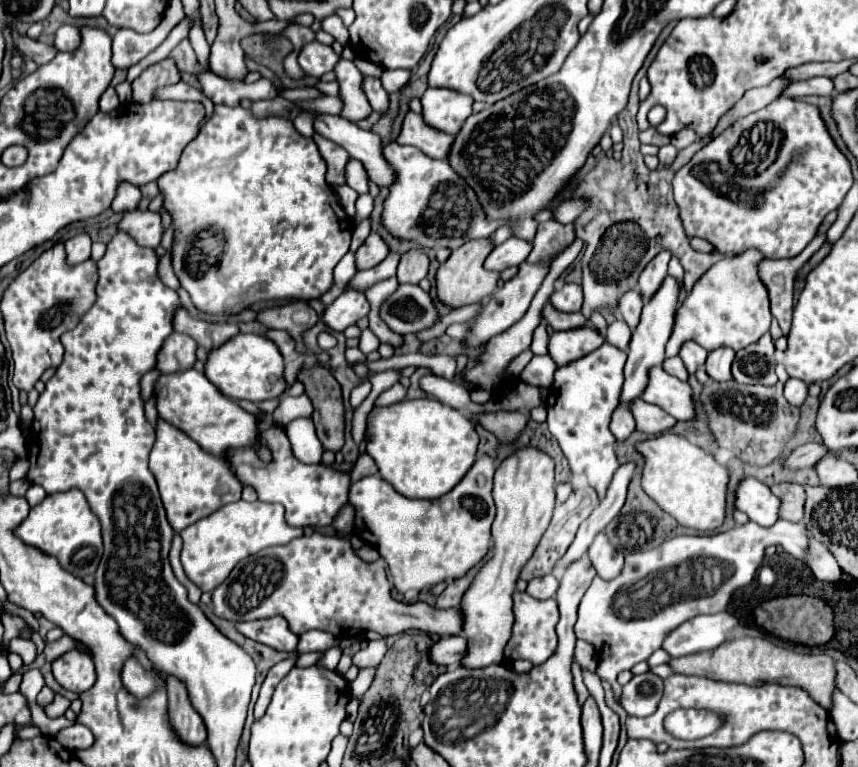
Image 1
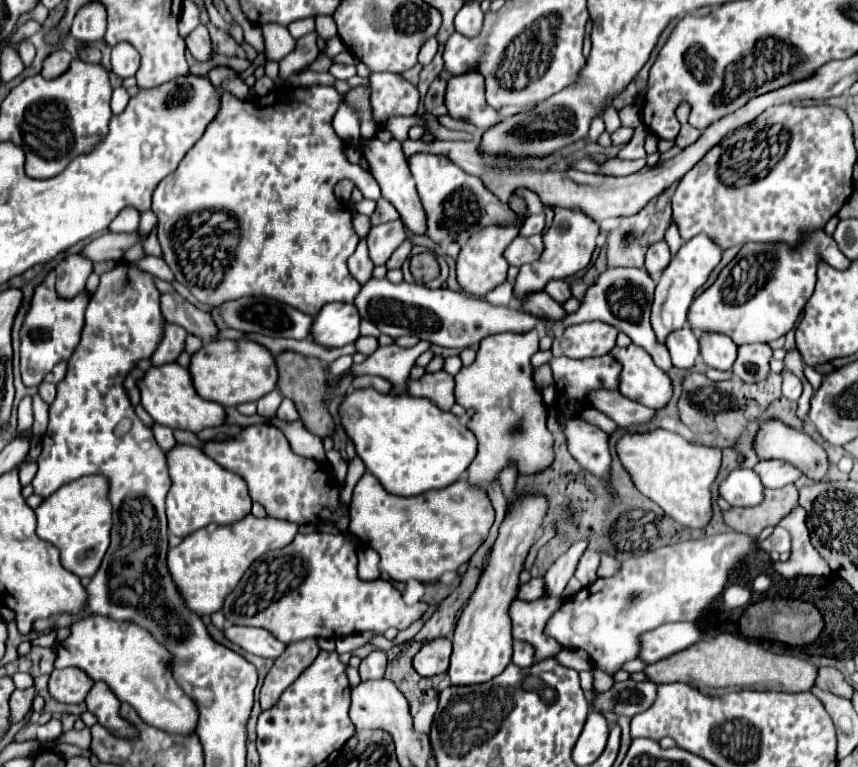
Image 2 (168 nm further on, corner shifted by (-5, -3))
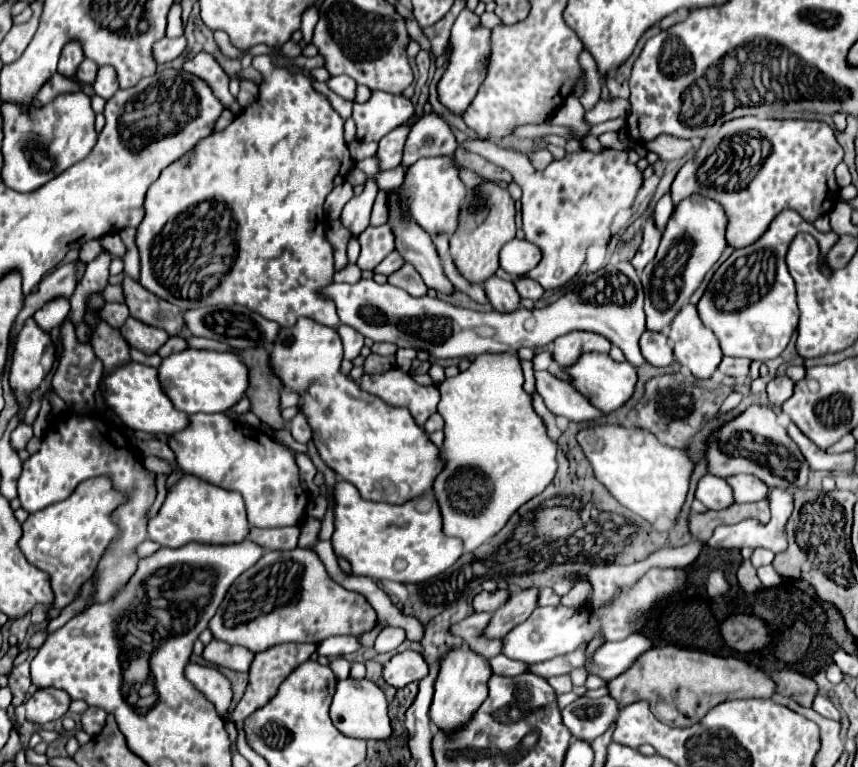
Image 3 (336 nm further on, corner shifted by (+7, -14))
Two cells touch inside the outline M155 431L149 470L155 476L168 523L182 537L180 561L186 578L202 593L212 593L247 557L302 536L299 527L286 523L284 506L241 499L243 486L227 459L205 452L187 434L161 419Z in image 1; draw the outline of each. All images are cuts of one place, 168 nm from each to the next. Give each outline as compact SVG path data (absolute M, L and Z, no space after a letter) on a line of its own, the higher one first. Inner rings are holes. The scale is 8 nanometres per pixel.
M159 419L156 441L149 454L149 470L154 474L168 523L175 533L209 517L222 506L239 502L243 486L227 459L205 452L192 438Z
M241 499L222 506L222 509L188 526L179 535L183 540L180 561L186 578L200 588L202 593L212 593L228 579L240 561L253 557L264 548L284 545L302 536L302 530L286 523L284 506L260 500L250 503Z

